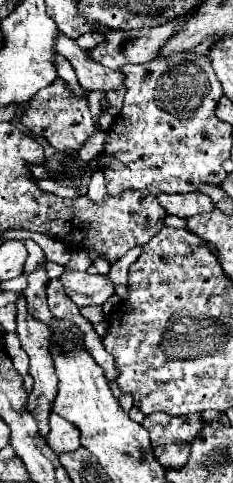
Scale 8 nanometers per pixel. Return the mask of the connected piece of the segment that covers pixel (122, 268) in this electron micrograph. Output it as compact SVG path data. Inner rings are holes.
M142 247L140 249L130 249L120 261L116 261L108 273L108 277L112 279L112 283L116 285L116 295L122 297L122 301L128 299L128 267L140 257Z

